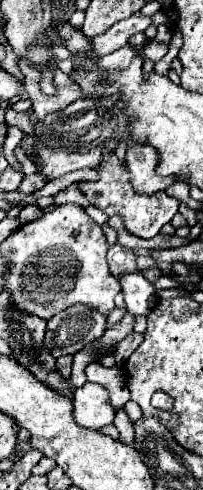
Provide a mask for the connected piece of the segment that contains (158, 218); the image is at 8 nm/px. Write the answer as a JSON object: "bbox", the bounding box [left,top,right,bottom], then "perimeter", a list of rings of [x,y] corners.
{"bbox":[78,152,180,238],"perimeter":[[[102,152],[104,160],[102,164],[96,168],[96,172],[100,174],[100,178],[96,182],[90,180],[82,180],[78,182],[80,192],[88,198],[88,202],[92,202],[94,206],[98,206],[100,210],[104,210],[108,216],[118,214],[124,220],[124,228],[138,236],[138,238],[154,238],[160,234],[160,228],[164,224],[168,224],[174,214],[178,212],[180,202],[176,198],[170,198],[166,192],[154,192],[152,196],[144,196],[134,192],[134,188],[130,188],[130,180],[128,180],[128,172],[122,166],[122,162],[116,158],[116,154],[112,152]]]}

